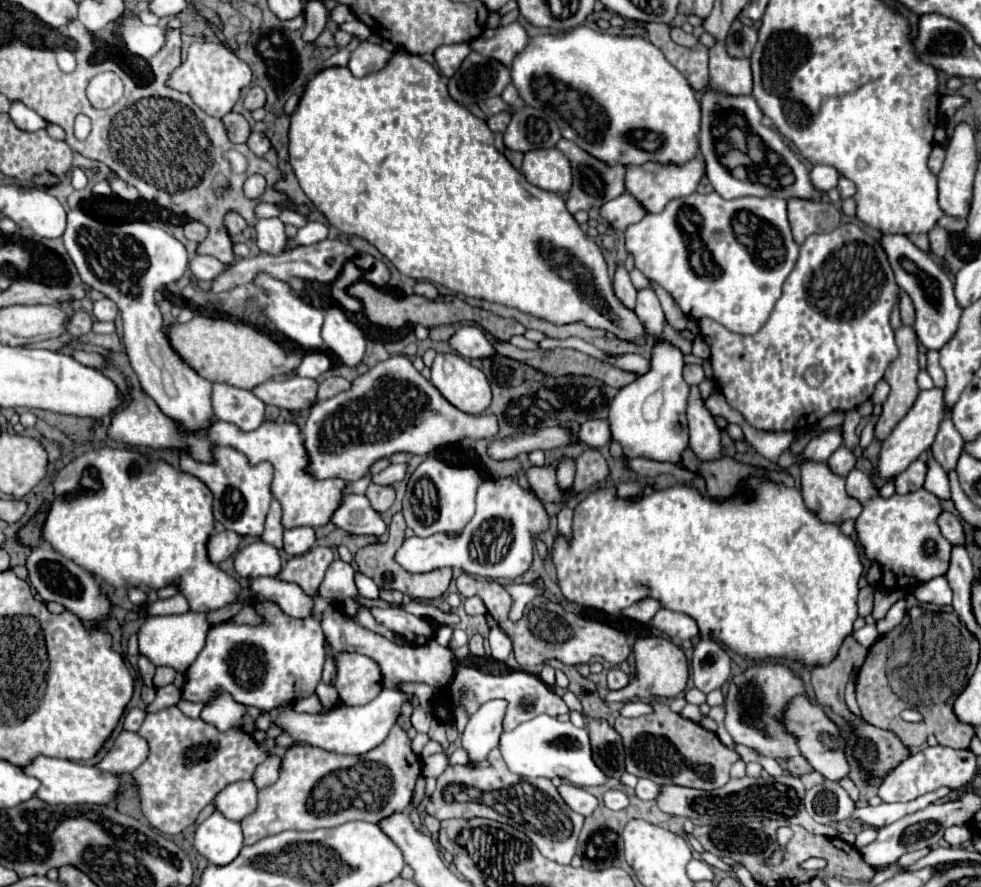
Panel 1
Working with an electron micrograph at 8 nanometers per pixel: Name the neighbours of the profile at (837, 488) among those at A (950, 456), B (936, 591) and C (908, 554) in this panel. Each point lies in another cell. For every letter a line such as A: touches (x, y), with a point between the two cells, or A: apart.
A: apart
B: apart
C: touches (853, 497)

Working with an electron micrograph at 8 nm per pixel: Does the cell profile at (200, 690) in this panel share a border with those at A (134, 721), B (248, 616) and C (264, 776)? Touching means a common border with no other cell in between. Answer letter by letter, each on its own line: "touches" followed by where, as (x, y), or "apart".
A: apart
B: touches (249, 624)
C: apart

